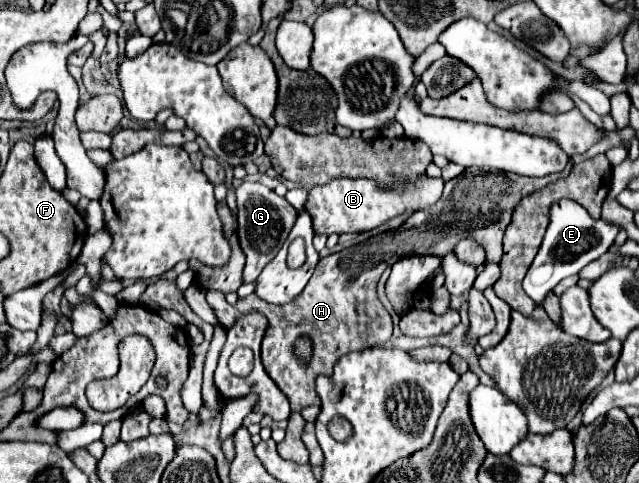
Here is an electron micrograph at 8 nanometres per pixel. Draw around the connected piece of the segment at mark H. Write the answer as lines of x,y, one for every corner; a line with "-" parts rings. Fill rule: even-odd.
568,163
564,173
548,175
542,179
522,177
514,173
504,173
496,169
468,167
462,175
446,181
442,197
426,211
414,211
404,225
394,231
370,237
364,243
348,247
344,251
326,255
320,259
312,279
304,291
284,307
264,303
256,295
238,299
236,305
228,305
224,293
208,291
206,301
218,317
218,325
230,329
240,315
248,311
260,311
268,319
268,329
262,341
262,365
280,391
288,397
292,411
300,411
306,405
320,405
314,391
314,379
318,375
332,373
334,363
352,351
370,349
384,345
392,337
392,317
376,297
378,277
386,267
410,255
440,255
456,247
460,239
476,239
486,249
486,259
498,263
502,257
502,235
512,221
512,211
520,199
542,189
544,185
566,177
572,163
-
298,337
310,337
312,357
308,363
300,363
294,353
294,341

